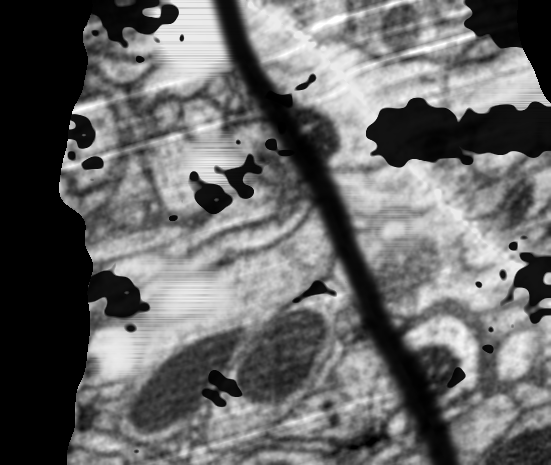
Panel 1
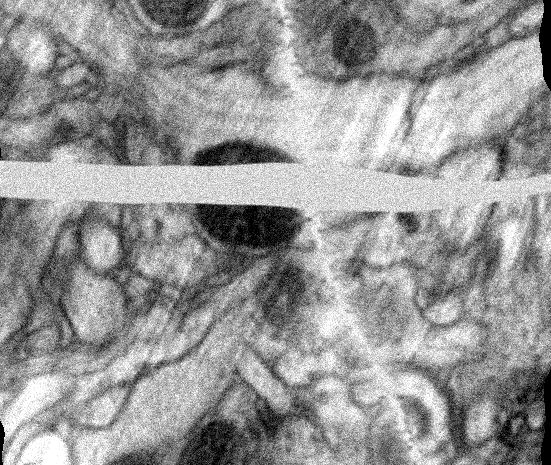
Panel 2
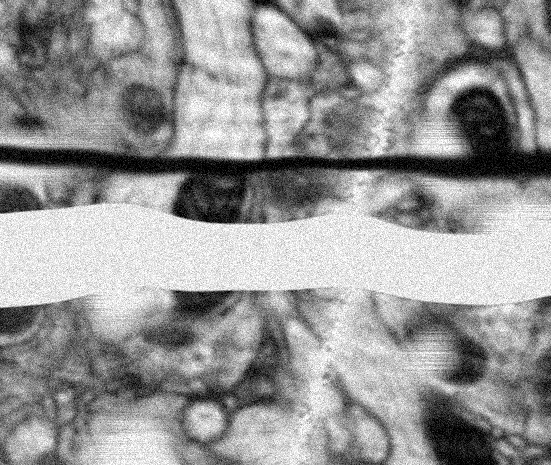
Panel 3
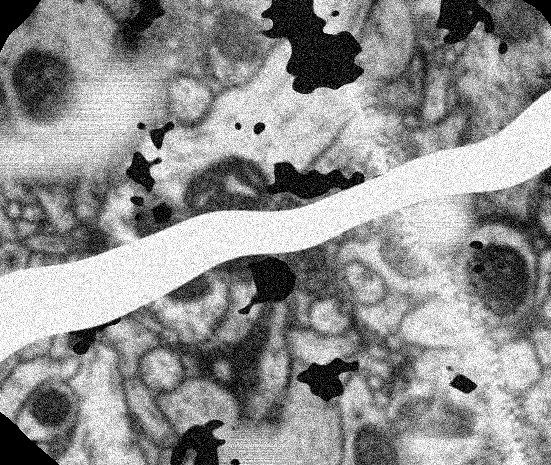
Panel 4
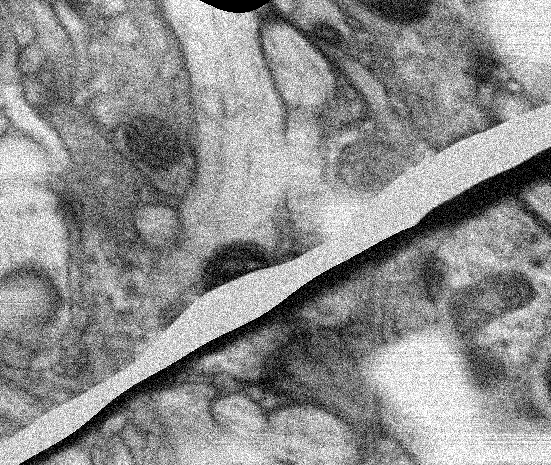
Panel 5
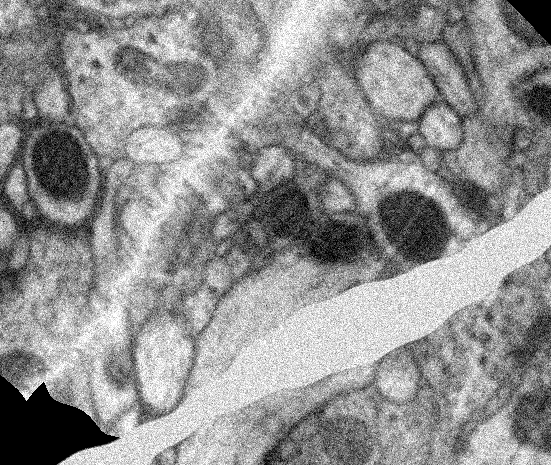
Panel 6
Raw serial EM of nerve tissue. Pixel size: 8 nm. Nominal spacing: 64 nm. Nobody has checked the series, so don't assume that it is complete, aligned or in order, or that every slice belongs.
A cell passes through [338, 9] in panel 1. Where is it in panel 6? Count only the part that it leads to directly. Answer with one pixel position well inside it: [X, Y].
[397, 376]

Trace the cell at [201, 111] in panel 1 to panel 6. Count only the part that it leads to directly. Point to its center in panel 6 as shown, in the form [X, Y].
[441, 126]

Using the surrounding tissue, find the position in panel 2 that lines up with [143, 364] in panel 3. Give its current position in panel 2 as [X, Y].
[140, 139]

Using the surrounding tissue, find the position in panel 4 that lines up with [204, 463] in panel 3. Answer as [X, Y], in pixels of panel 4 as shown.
[136, 400]

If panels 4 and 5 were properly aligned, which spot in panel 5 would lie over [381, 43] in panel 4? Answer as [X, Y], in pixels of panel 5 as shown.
[295, 74]

